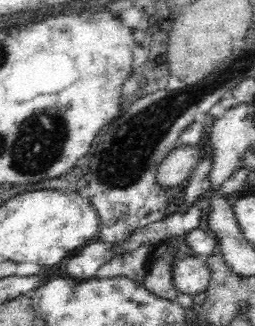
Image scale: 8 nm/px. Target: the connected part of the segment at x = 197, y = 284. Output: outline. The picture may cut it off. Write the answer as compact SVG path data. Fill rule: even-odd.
M194 256L177 259L172 275L178 292L190 296L206 292L212 280L209 263L205 258Z

